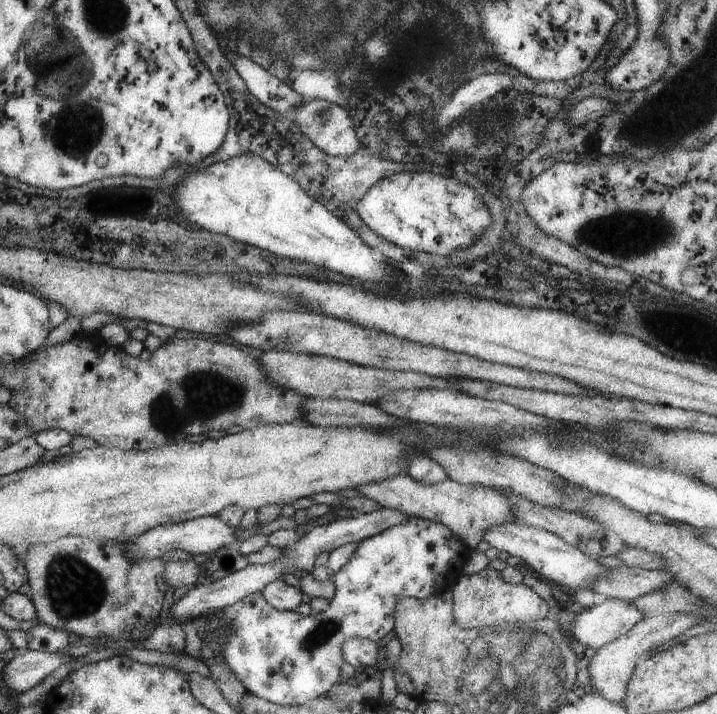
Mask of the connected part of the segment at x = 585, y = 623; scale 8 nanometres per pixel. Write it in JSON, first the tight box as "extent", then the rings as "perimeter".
{"extent":[568,597,642,650],"perimeter":[[[613,597],[602,598],[599,604],[576,614],[568,631],[579,644],[597,650],[623,636],[641,618],[642,611],[630,602],[621,602],[621,599]]]}

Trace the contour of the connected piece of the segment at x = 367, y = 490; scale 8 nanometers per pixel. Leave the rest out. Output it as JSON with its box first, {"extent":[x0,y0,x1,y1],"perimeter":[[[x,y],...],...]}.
{"extent":[356,471,515,550],"perimeter":[[[404,471],[382,481],[360,485],[356,489],[363,496],[375,500],[379,506],[395,509],[405,517],[427,519],[444,524],[464,542],[469,550],[475,549],[475,545],[482,539],[485,531],[497,525],[513,524],[515,520],[507,497],[491,487],[481,485],[462,485],[449,479],[424,485],[415,482]]]}

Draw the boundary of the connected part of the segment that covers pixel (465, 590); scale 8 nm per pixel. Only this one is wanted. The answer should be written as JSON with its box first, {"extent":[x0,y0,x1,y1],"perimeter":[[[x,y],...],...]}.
{"extent":[452,567,553,629],"perimeter":[[[485,567],[472,575],[459,575],[452,589],[452,619],[460,629],[493,629],[524,625],[538,621],[553,612],[551,602],[541,599],[523,583],[505,582],[500,572]]]}

